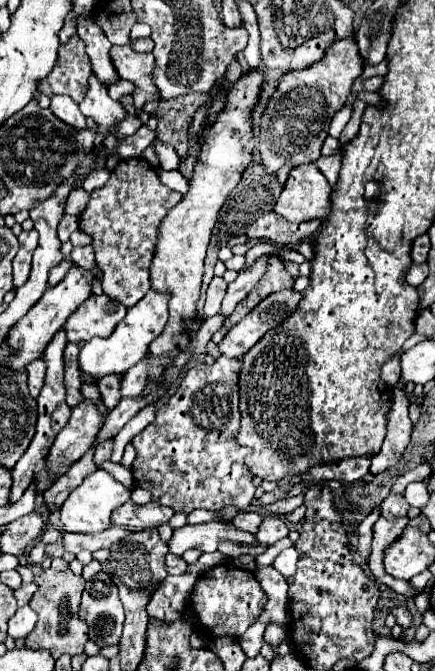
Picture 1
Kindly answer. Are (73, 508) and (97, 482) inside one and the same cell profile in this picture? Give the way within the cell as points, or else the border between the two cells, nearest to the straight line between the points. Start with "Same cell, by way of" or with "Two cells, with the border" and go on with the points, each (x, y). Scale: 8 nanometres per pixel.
Same cell, by way of (92, 498)

